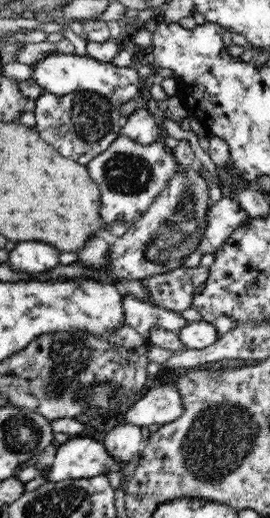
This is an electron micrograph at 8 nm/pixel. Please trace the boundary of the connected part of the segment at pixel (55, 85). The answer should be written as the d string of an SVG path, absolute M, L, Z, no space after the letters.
M51 52L46 58L34 64L31 74L33 81L41 85L45 92L62 97L78 92L91 92L105 97L114 106L121 106L133 99L139 89L139 74L134 64L116 66L113 63L97 61L95 58L73 53Z

